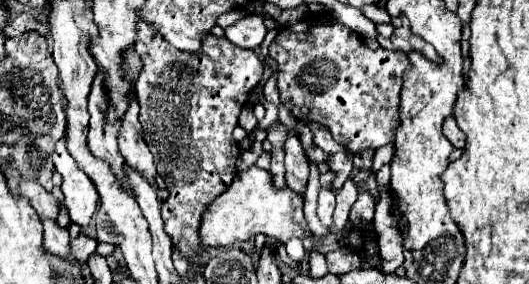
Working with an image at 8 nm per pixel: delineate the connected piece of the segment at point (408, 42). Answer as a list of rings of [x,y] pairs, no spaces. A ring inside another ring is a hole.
[[[408,25],[396,27],[394,35],[390,39],[384,39],[382,35],[378,35],[378,43],[384,49],[392,49],[392,51],[402,51],[402,53],[412,53],[412,51],[420,51],[424,53],[424,57],[428,57],[430,61],[440,61],[440,57],[436,57],[436,51],[432,49],[432,45],[428,45],[426,41],[422,41],[420,37],[414,37],[408,29]]]

